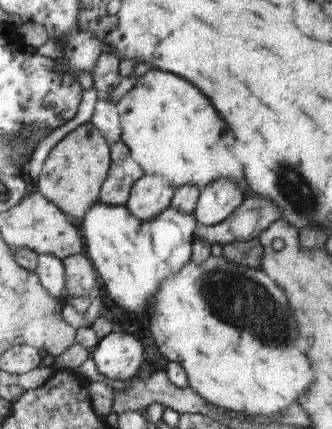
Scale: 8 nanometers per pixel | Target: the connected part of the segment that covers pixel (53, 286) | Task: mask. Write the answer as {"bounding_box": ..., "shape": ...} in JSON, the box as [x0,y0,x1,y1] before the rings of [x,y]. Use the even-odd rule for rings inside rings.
{"bounding_box":[35,254,65,301],"shape":[[[40,254],[37,257],[35,272],[39,273],[40,281],[47,289],[48,295],[58,301],[64,301],[65,291],[65,271],[61,259],[51,255]]]}

